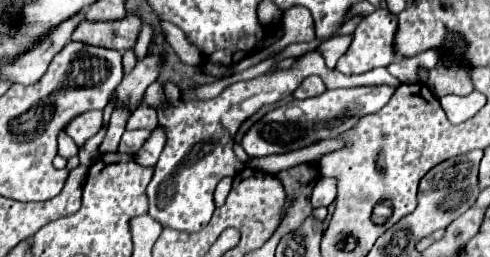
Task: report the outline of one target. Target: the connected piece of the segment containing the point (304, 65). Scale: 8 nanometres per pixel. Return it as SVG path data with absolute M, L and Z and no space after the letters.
M318 52L304 54L292 68L274 74L264 74L248 82L236 82L222 90L220 96L210 100L190 100L190 102L168 102L158 110L158 120L166 126L168 140L156 162L152 182L148 184L148 214L158 220L164 228L174 228L178 232L198 232L202 230L214 214L214 188L224 176L238 174L244 164L234 156L232 142L238 126L252 116L260 106L274 104L290 96L296 86L306 76L320 76L326 88L356 88L356 86L398 86L400 80L390 76L386 70L370 70L366 78L348 78L336 70L328 70Z

